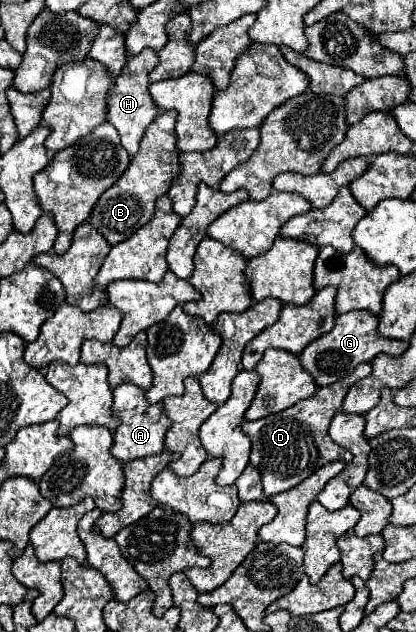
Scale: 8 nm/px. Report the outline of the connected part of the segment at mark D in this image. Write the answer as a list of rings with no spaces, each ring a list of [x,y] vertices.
[[[361,364],[351,374],[341,378],[341,382],[317,388],[309,400],[299,400],[295,406],[291,406],[283,412],[277,412],[277,414],[271,414],[271,416],[253,420],[253,422],[243,422],[241,428],[245,430],[245,434],[251,440],[249,464],[259,470],[263,494],[267,498],[301,484],[305,478],[309,478],[311,472],[319,470],[321,466],[325,466],[333,460],[343,460],[343,462],[353,460],[349,450],[337,446],[329,438],[327,428],[329,428],[331,418],[341,410],[341,402],[343,402],[347,390],[369,374],[371,374],[371,364]]]

